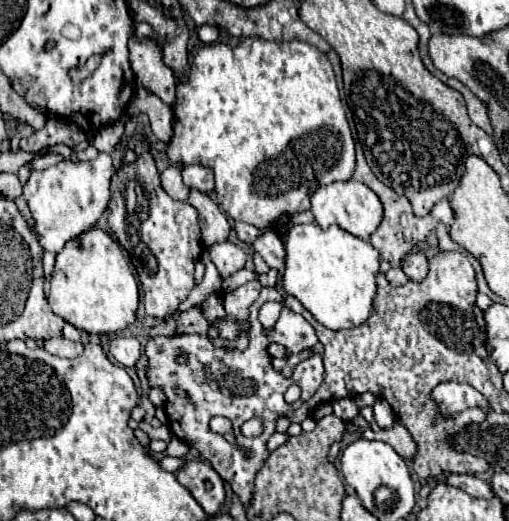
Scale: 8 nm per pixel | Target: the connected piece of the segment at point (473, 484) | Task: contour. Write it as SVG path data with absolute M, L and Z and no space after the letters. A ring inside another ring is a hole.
M450 474L450 476L444 478L444 482L450 484L450 486L460 488L460 490L472 494L472 496L478 496L478 498L492 496L492 490L488 488L488 484L484 480L480 480L478 476L474 476L474 474Z

